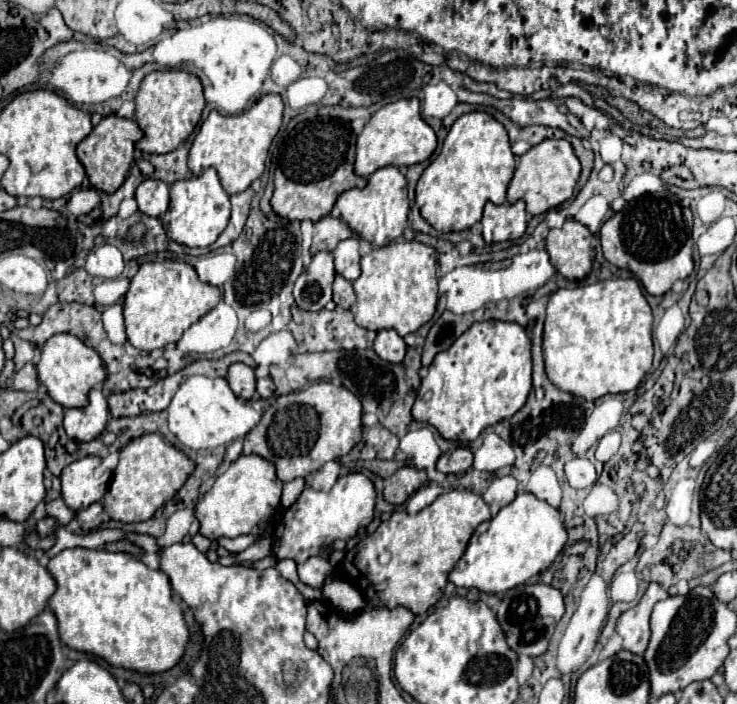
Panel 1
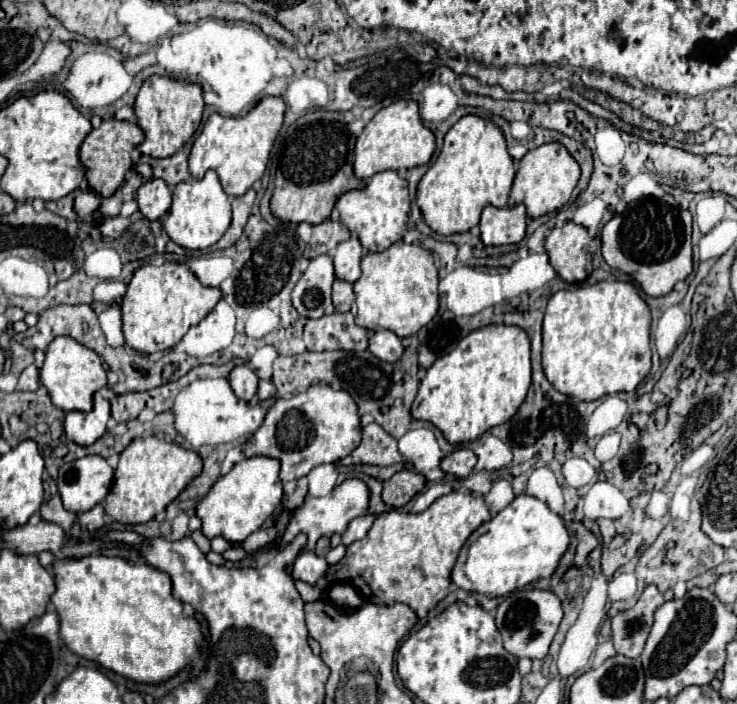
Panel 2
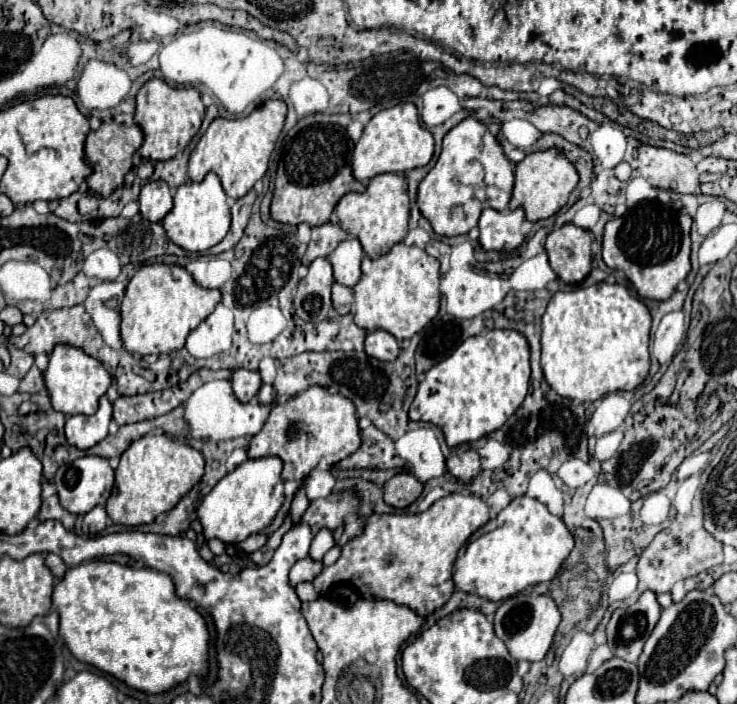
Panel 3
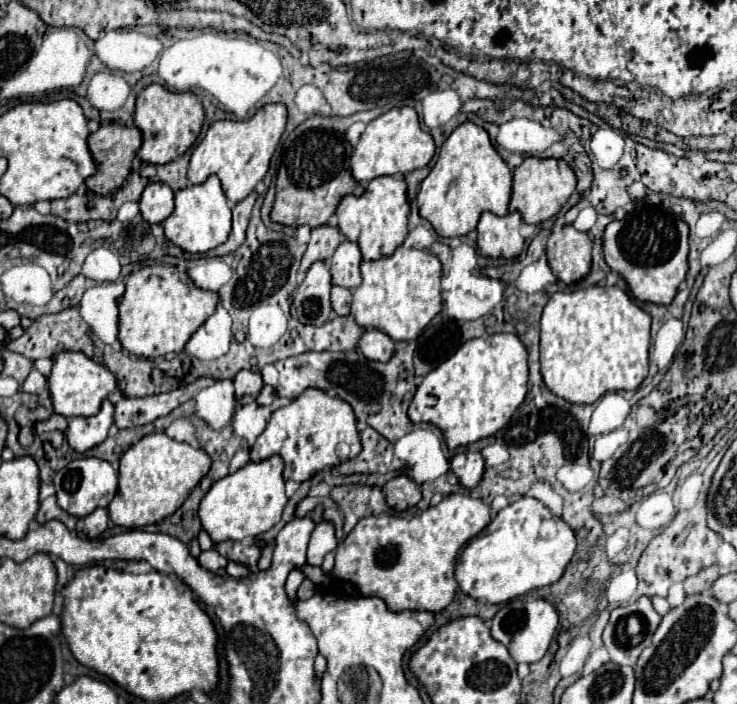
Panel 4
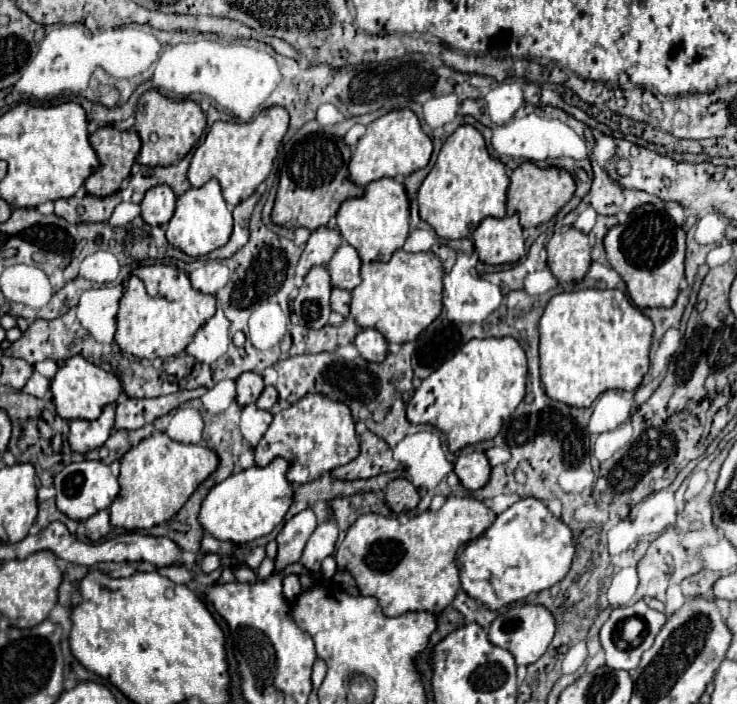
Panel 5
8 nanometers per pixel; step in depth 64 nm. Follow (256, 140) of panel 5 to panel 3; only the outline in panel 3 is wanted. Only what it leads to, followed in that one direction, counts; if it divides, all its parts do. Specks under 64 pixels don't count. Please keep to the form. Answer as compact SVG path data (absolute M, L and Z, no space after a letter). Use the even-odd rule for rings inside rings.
M266 100L244 118L214 118L192 150L188 176L194 182L200 182L208 172L216 172L224 186L224 192L232 200L244 196L266 174L270 154L284 126L284 118L286 104L282 100Z

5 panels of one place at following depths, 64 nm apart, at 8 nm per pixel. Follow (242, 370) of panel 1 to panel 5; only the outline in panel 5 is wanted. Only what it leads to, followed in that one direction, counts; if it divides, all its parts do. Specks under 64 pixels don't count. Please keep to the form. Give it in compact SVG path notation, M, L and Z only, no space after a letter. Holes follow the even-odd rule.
M244 372L236 380L236 402L240 406L254 404L258 400L258 396L260 396L262 390L264 390L262 376L260 374L254 374L254 372Z

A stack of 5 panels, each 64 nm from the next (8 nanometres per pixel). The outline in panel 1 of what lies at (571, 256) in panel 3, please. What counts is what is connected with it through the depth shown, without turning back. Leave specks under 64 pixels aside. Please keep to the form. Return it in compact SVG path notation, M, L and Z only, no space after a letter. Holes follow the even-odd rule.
M568 218L562 228L550 230L546 250L554 268L568 280L582 280L592 270L592 234L574 218Z

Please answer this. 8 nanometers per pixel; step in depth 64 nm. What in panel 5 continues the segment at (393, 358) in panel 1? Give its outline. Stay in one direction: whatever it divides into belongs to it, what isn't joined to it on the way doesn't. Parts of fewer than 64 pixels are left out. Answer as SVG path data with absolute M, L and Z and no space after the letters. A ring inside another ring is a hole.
M374 328L362 330L356 336L354 344L356 344L360 356L366 358L368 362L384 362L384 358L388 356L388 340Z

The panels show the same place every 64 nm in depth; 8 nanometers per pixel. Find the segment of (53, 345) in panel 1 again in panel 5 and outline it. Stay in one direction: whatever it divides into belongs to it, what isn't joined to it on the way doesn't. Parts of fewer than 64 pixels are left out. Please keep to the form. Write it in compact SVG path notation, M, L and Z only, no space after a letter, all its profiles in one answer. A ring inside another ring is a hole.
M72 356L58 364L56 376L50 380L50 390L52 390L52 398L54 398L58 416L62 416L66 420L76 420L76 418L96 420L106 404L116 402L122 386L114 374L84 360L82 356Z

